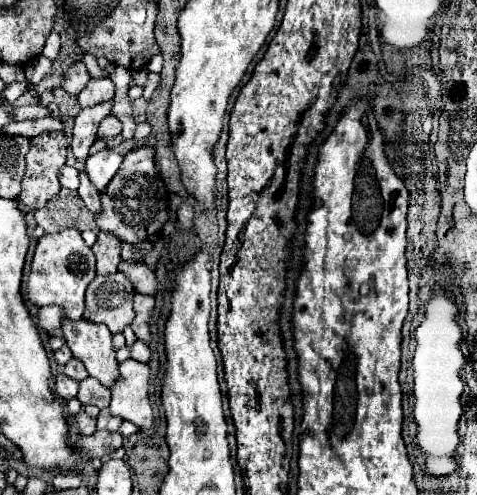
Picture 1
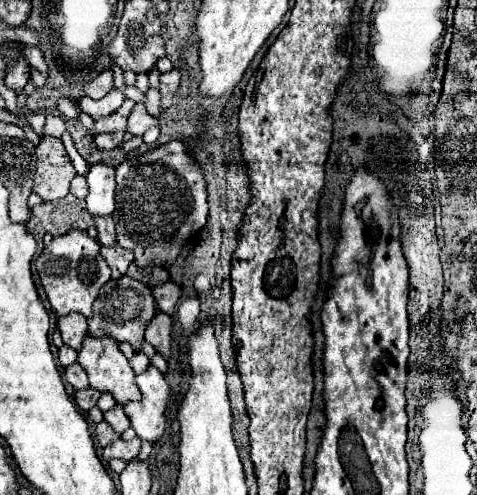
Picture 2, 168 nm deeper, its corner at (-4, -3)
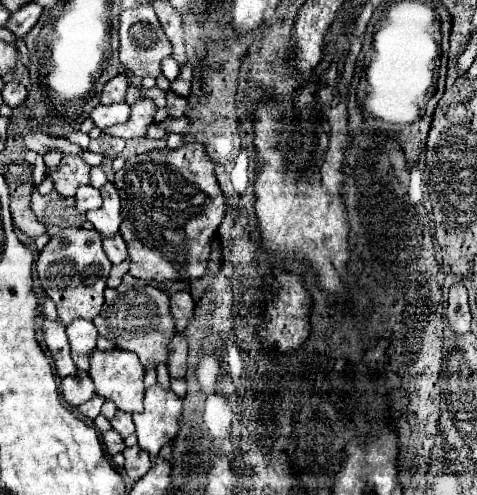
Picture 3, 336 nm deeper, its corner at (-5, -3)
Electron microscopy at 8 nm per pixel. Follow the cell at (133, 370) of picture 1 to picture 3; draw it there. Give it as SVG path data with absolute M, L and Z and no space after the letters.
M156 384L144 394L144 412L136 412L132 416L138 446L150 454L152 462L156 462L160 448L166 446L180 428L182 398Z

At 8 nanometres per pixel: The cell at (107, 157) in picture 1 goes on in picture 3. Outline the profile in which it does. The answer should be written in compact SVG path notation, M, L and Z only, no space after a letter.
M108 182L102 190L104 206L100 210L92 210L86 214L86 220L92 222L94 230L98 230L102 236L114 236L120 230L122 224L122 212L120 212L120 198L112 182Z

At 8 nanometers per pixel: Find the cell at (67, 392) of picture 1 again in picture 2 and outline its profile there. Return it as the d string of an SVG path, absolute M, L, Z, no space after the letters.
M85 388L85 390L77 390L75 392L75 402L77 402L77 406L83 410L83 412L87 412L89 408L93 408L95 406L95 402L97 402L97 398L99 398L99 390L95 390L95 388Z

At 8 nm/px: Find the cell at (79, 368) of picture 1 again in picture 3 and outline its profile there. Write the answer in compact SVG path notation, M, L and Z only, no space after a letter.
M76 372L68 378L62 378L60 396L70 406L78 406L82 402L88 402L94 396L94 384L86 372Z

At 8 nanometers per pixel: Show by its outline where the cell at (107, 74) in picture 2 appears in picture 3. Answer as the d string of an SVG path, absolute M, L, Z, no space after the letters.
M118 74L112 80L106 82L104 90L102 90L102 104L114 104L114 102L122 102L126 98L126 90L130 86L130 80L126 74Z

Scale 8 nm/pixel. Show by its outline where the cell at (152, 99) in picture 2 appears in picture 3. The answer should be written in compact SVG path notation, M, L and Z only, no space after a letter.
M168 90L166 94L168 94L168 104L166 104L168 114L170 114L172 118L180 118L180 116L184 116L186 110L188 110L188 98L178 96L178 94L174 94L172 90Z

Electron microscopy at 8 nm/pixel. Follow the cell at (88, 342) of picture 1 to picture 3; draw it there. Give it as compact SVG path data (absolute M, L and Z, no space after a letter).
M94 350L92 356L90 356L90 378L96 386L96 394L106 398L106 400L112 400L116 404L118 410L124 410L128 414L134 414L134 412L140 412L142 410L142 400L144 400L144 366L140 364L138 356L134 352L126 352L126 350Z

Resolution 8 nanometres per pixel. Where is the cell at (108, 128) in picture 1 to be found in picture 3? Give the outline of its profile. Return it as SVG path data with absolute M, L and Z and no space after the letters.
M100 134L100 138L96 138L96 140L90 142L88 150L96 152L96 154L102 154L102 156L116 158L124 150L124 140L108 136L108 134Z

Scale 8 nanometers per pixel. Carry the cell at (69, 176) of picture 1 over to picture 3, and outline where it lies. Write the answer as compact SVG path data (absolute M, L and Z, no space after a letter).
M80 186L78 194L76 194L76 202L74 202L78 212L90 212L102 206L102 196L96 188L92 186Z

